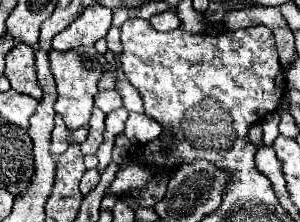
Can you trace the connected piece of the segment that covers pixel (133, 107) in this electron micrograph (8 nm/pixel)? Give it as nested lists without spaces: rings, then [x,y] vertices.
[[[118,64],[118,68],[116,68],[116,90],[118,90],[118,94],[122,96],[122,104],[124,104],[124,108],[126,108],[128,112],[138,112],[138,114],[144,112],[142,98],[140,98],[138,90],[126,80],[124,72],[120,70],[120,64]]]

